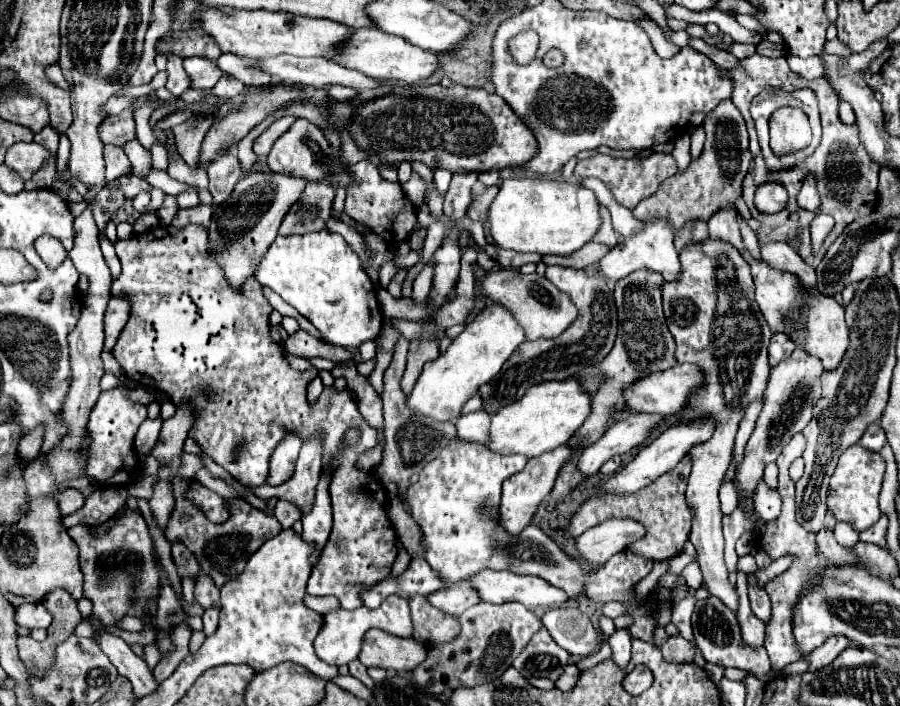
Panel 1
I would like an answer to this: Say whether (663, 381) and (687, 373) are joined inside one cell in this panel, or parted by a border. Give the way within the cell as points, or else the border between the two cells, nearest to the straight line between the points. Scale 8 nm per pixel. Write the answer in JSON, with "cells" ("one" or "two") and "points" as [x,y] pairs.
{"cells":"one","points":[[676,380]]}

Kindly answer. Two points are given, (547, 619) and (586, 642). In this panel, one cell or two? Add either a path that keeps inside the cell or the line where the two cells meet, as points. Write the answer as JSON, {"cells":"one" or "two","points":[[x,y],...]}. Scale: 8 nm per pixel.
{"cells":"one","points":[[565,641]]}

